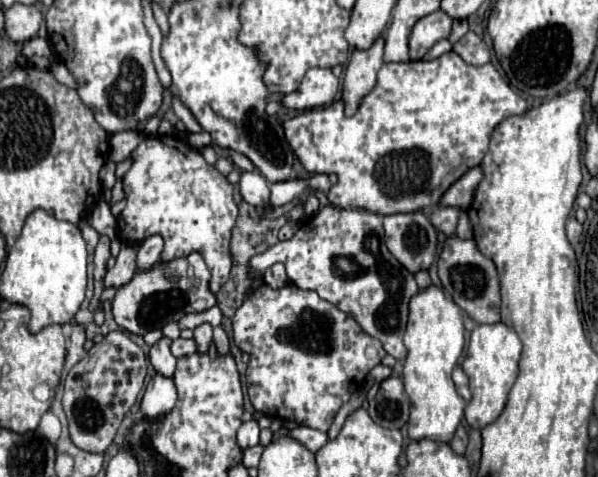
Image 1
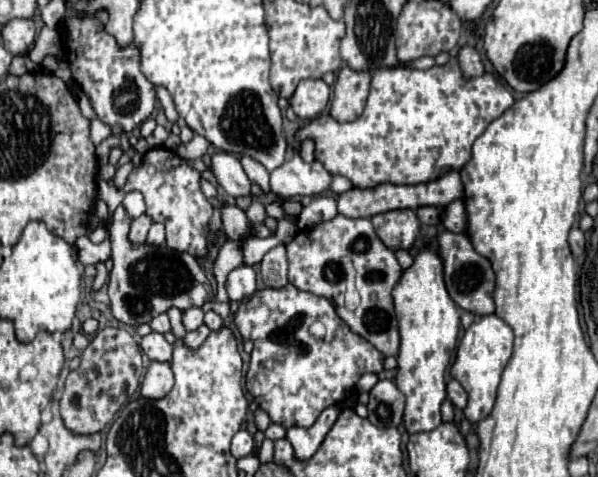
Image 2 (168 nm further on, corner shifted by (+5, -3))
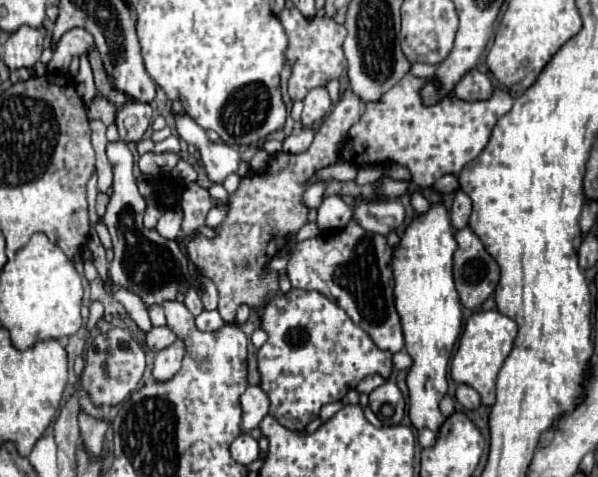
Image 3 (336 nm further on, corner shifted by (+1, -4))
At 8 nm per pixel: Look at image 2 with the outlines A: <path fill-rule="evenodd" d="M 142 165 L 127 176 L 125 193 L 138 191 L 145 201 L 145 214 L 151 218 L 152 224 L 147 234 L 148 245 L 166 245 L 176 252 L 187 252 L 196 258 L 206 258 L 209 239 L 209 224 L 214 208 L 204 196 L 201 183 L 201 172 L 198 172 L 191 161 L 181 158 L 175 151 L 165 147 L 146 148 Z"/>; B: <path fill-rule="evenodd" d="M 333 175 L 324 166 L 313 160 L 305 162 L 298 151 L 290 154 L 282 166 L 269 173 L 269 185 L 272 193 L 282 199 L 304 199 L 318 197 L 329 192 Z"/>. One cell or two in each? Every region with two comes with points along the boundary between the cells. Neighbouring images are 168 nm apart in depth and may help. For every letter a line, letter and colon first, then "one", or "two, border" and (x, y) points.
A: two, border (152, 223), (159, 222), (163, 226), (165, 244)
B: one

